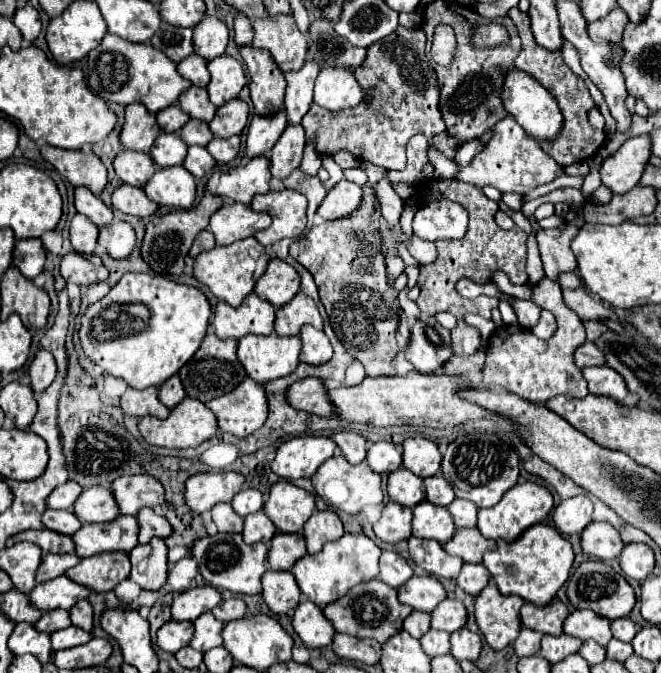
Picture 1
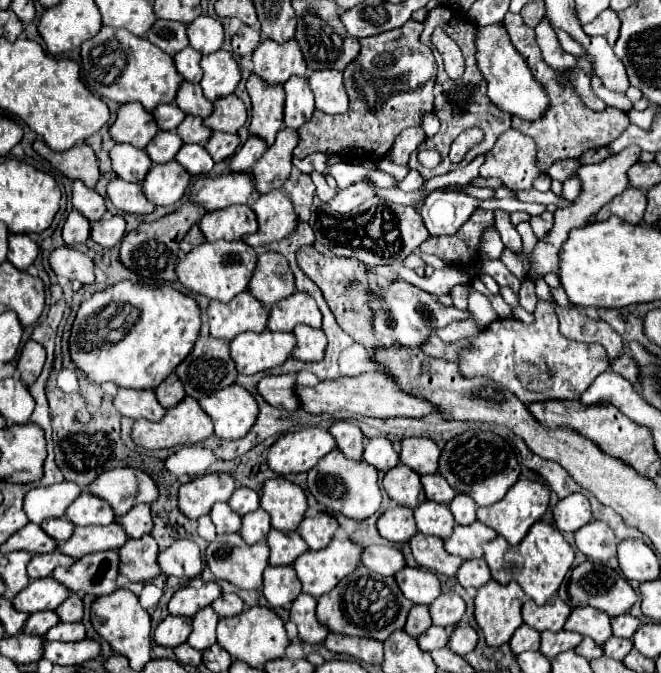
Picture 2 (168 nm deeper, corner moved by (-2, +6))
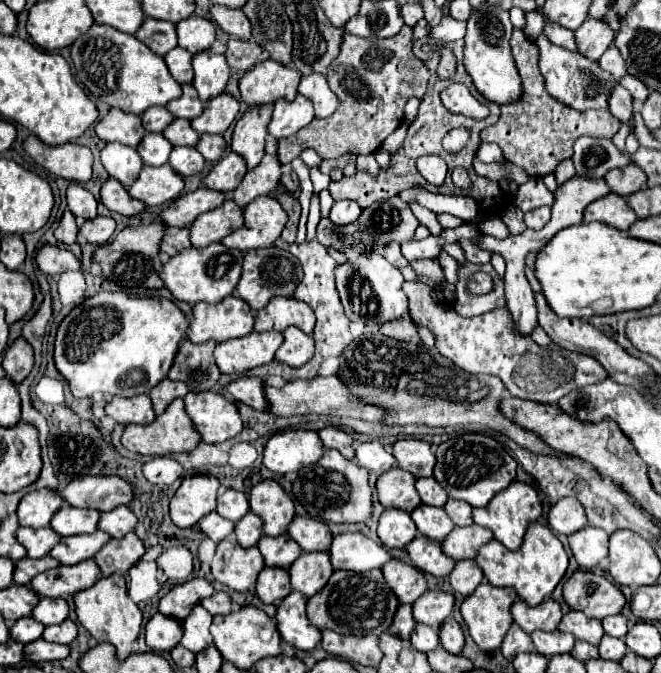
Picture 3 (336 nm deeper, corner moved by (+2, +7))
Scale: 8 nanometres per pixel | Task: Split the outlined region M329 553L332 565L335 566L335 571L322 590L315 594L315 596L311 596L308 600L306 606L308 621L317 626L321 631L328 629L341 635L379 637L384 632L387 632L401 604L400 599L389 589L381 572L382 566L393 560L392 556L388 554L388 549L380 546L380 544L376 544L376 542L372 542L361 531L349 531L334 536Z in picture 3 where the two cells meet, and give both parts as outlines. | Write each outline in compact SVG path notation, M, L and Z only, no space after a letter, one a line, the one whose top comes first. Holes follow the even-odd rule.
M361 531L334 536L329 553L335 570L367 572L382 569L384 564L393 560L387 548L372 542Z
M381 569L367 572L335 570L322 590L310 597L306 608L308 621L321 631L328 629L341 635L379 637L389 630L400 604Z

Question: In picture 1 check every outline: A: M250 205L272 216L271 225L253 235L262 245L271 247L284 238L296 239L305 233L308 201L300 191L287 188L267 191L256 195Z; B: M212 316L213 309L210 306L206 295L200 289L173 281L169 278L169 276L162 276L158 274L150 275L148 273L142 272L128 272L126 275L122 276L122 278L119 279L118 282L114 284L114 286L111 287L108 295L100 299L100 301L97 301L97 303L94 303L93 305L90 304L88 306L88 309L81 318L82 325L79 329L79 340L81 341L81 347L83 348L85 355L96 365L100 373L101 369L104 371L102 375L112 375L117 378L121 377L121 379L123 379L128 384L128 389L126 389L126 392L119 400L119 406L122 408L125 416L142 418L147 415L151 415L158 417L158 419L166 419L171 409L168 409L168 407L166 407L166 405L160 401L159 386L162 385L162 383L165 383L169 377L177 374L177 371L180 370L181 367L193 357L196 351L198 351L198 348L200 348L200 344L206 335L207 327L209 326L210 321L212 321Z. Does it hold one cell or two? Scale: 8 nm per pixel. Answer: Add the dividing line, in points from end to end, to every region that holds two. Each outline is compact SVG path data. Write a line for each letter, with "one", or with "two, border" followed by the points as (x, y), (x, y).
A: one
B: two, border (158, 386), (150, 385), (144, 388), (129, 387)

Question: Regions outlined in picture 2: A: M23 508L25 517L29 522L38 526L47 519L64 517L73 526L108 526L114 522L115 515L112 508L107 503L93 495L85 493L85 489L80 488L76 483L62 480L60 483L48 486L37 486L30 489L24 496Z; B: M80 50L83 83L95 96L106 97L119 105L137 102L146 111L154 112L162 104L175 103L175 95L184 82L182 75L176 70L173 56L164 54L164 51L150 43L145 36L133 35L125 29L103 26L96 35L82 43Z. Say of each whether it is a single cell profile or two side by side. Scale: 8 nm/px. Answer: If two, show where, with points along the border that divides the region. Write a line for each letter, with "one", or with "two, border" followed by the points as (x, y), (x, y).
A: two, border (84, 492), (67, 507), (63, 516)
B: one

